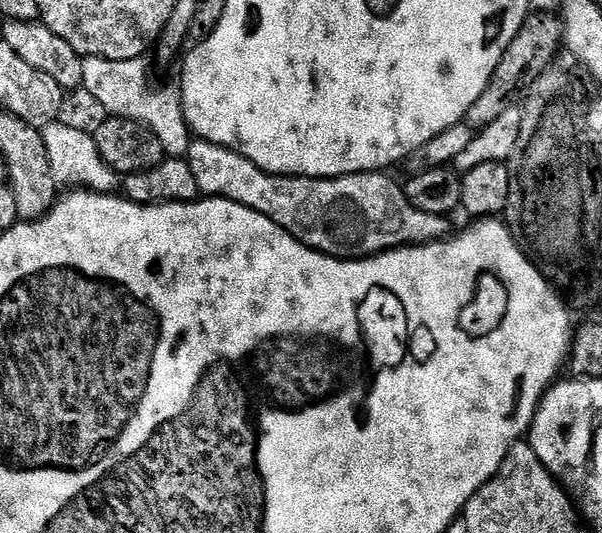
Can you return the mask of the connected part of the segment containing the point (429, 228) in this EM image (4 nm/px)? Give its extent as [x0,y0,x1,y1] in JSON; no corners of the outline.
[188,139,451,259]

